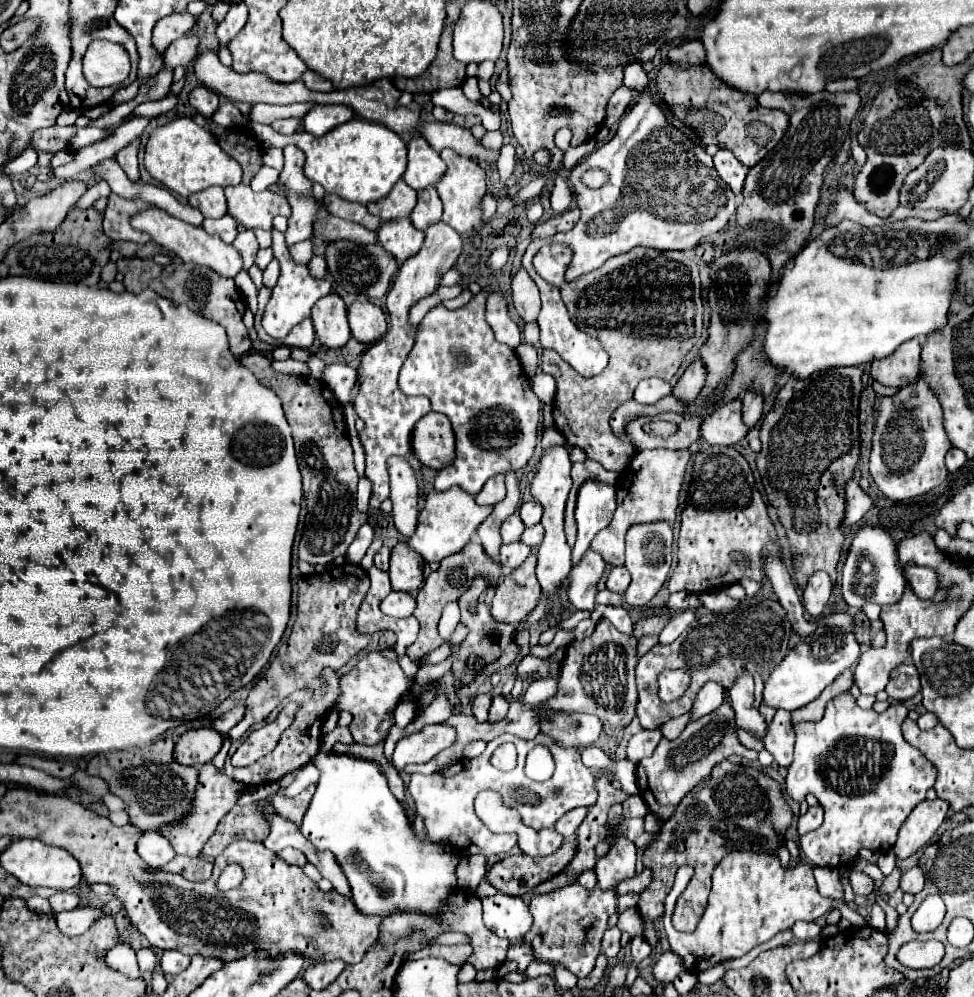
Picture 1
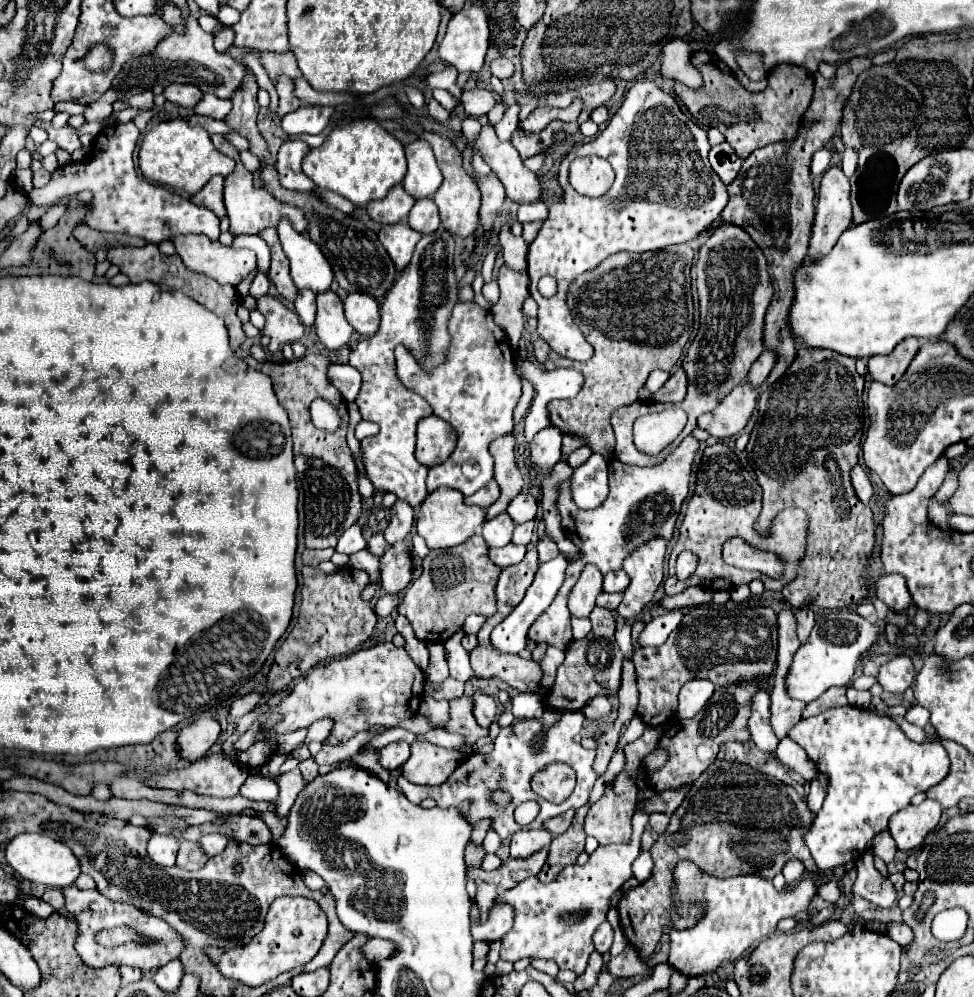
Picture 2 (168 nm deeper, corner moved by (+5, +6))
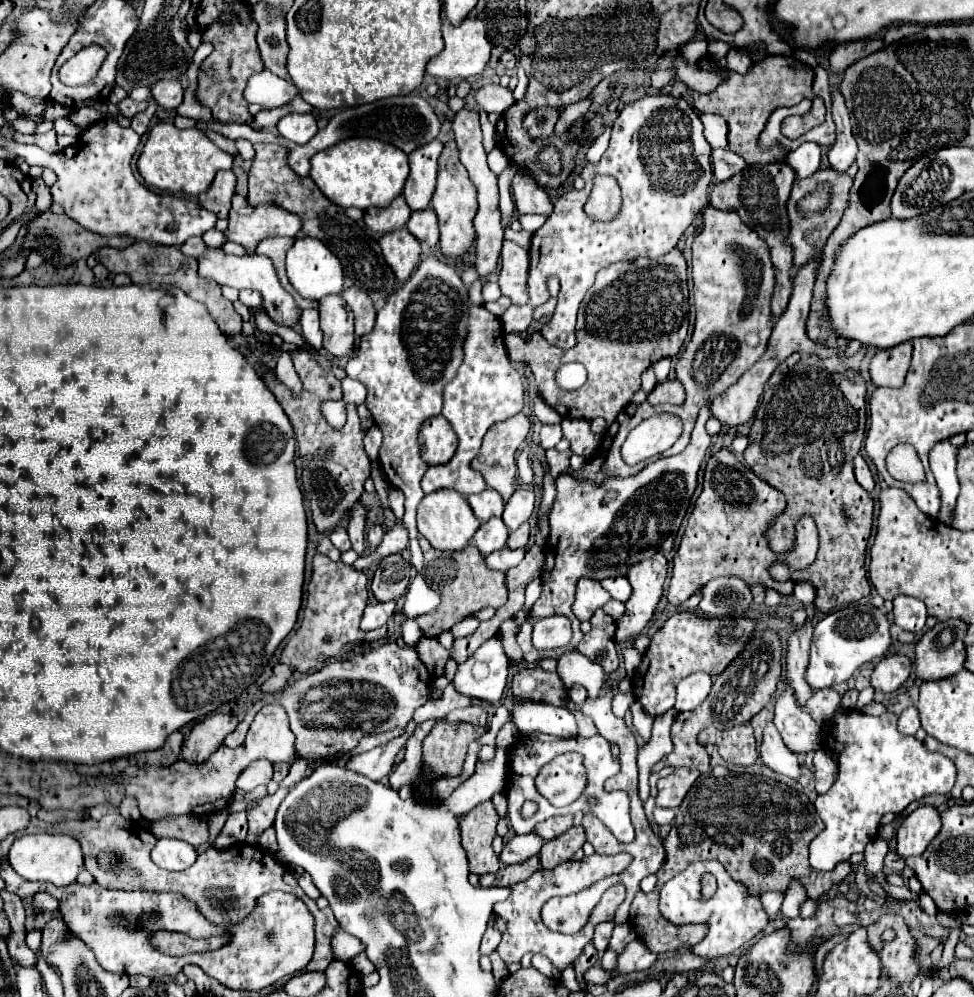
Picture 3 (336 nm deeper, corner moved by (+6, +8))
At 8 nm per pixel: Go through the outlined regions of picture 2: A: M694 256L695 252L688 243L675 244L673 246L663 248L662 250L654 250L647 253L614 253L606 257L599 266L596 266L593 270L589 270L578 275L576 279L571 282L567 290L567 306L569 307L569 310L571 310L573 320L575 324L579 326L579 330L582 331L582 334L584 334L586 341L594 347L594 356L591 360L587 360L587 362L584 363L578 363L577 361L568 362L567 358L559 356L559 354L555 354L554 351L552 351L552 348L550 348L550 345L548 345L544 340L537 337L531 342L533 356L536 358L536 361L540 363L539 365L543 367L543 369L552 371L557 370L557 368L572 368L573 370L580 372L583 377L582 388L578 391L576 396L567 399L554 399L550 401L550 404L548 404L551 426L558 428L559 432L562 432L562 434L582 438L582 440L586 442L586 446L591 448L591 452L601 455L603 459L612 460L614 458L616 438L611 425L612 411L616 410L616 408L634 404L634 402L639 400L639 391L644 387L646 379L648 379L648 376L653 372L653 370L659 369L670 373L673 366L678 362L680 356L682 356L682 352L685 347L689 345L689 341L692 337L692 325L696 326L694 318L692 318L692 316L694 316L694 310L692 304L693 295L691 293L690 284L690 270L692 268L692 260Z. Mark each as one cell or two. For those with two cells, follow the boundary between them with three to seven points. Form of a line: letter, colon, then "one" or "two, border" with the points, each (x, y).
A: one

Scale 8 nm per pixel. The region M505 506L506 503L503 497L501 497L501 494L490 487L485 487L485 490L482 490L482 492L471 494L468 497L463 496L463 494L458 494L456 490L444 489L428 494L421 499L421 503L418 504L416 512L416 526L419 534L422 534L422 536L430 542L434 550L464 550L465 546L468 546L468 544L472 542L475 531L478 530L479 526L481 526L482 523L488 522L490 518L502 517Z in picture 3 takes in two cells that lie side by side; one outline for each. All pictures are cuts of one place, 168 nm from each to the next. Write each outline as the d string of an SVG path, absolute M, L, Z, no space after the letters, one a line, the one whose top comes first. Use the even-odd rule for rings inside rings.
M485 487L485 490L467 497L469 506L481 523L488 522L490 518L502 517L506 503L497 490Z
M444 489L428 494L421 499L416 512L416 526L419 534L425 537L434 550L457 551L464 550L474 538L475 531L481 526L481 521L475 516L467 497L458 494L456 490Z

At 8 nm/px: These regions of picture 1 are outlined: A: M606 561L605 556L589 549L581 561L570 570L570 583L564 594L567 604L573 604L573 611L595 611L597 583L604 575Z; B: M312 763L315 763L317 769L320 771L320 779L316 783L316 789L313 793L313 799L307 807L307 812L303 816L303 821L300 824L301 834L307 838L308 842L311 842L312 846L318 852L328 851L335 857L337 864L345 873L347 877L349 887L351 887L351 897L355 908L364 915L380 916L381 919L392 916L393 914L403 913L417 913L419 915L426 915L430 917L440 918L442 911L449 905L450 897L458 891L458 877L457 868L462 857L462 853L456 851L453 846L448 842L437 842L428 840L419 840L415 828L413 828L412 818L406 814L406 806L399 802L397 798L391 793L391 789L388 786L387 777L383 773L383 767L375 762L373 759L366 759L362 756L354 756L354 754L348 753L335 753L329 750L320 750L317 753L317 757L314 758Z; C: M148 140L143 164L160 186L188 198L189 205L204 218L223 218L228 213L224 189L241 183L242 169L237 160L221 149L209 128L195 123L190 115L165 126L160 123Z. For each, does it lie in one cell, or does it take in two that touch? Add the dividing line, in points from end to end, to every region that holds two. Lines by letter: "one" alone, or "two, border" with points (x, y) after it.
A: one
B: one
C: two, border (223, 189), (219, 185), (211, 185), (201, 191), (191, 193), (187, 197)

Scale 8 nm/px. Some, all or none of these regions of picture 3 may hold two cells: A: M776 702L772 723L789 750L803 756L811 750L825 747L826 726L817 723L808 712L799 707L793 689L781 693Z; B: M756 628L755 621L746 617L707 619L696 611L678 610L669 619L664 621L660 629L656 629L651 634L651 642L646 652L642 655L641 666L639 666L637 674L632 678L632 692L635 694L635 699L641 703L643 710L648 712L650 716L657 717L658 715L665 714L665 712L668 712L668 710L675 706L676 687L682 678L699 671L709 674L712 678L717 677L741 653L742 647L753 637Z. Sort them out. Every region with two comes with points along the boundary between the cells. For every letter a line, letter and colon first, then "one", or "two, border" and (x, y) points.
A: one
B: one

